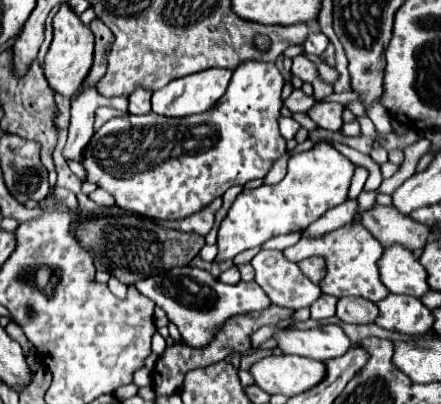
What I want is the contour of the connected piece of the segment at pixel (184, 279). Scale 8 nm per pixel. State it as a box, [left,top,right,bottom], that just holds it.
[136,267,270,347]

